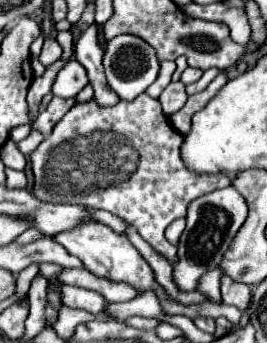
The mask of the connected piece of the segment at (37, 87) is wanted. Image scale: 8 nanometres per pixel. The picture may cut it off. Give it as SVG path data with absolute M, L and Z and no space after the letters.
M58 59L54 65L50 65L46 69L46 73L42 77L36 77L28 89L28 105L30 105L30 115L32 119L36 119L38 111L38 103L46 93L52 93L52 85L54 85L54 77L58 75L58 71L62 69L62 65L66 65L68 59Z

